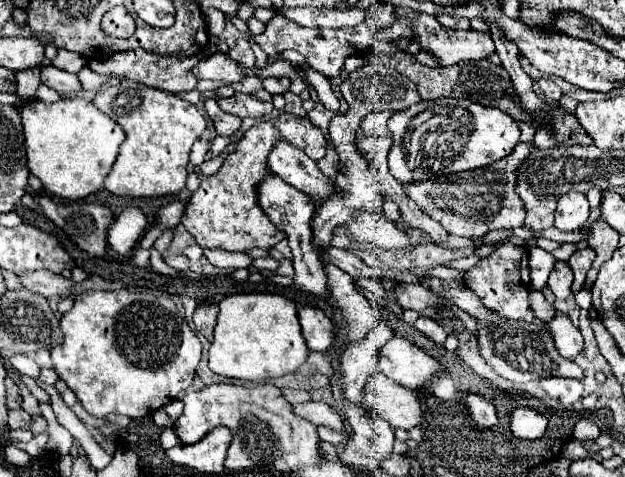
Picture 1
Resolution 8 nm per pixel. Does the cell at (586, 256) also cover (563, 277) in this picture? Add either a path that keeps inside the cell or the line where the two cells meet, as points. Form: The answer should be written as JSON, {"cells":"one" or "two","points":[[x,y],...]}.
{"cells":"two","points":[[567,262],[569,268],[573,271],[574,274],[572,293]]}

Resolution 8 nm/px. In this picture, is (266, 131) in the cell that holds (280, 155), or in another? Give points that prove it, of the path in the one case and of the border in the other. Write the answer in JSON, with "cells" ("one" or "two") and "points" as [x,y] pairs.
{"cells":"two","points":[[270,173],[268,157],[271,150],[280,141],[290,142],[299,150],[305,152],[309,158],[316,161]]}

